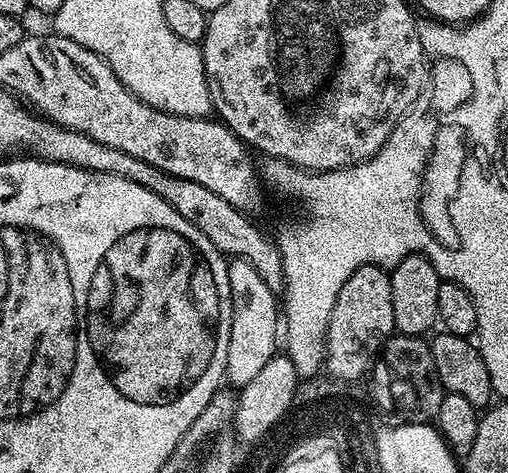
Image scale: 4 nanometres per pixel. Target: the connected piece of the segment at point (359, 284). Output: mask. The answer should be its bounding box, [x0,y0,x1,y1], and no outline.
[327,264,395,376]

